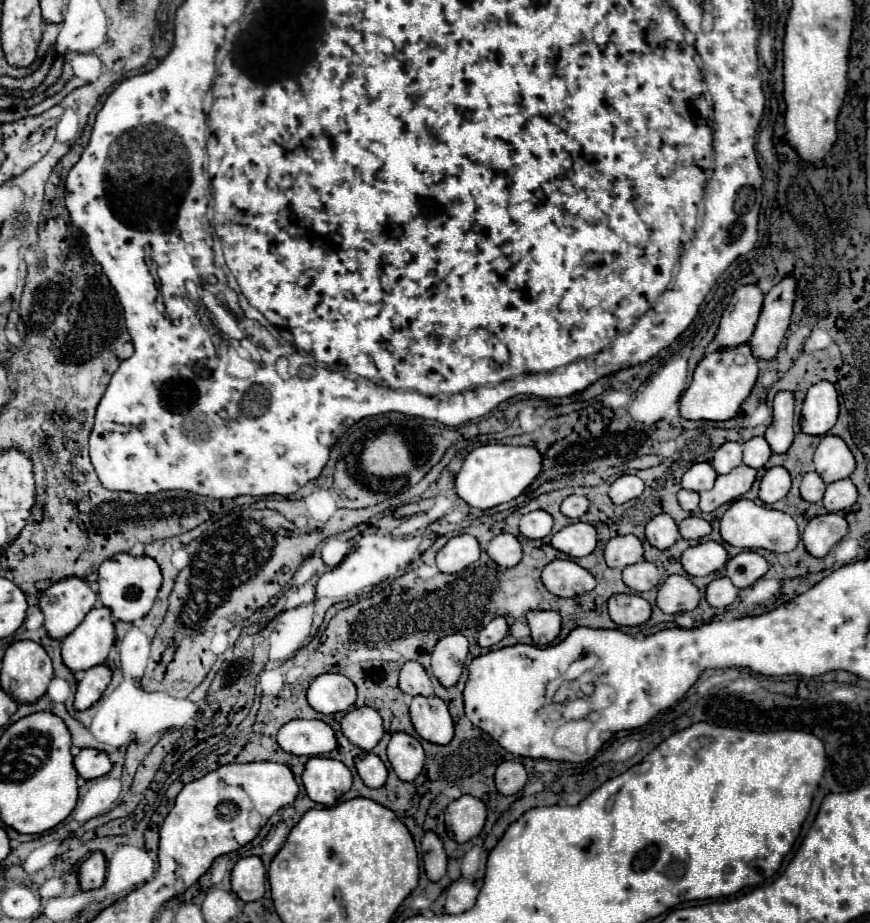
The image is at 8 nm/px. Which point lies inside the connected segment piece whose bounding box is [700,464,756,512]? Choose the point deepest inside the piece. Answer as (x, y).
(731, 486)

